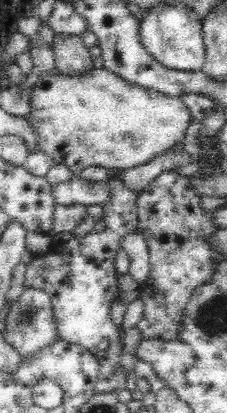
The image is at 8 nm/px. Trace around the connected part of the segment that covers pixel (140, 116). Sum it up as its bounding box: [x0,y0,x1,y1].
[25,68,194,175]

